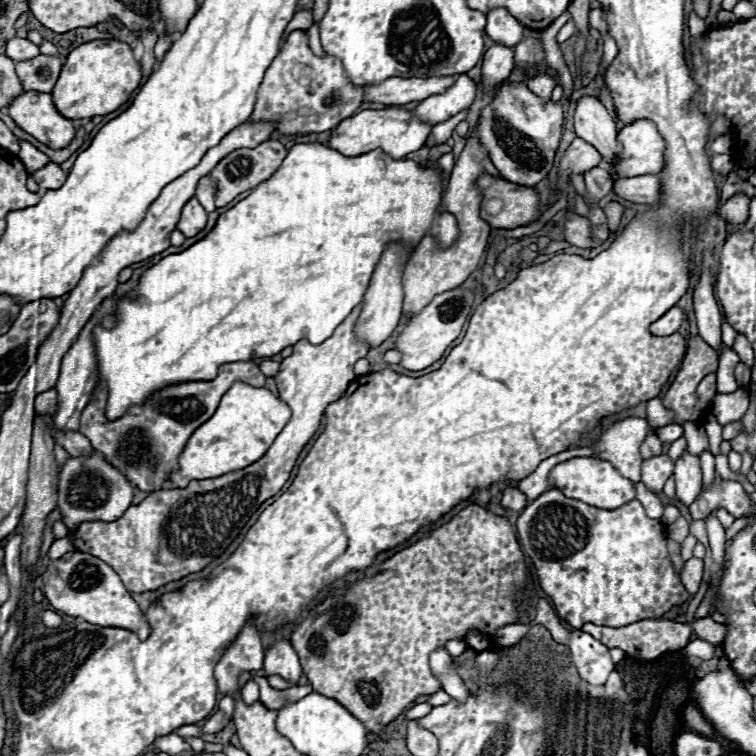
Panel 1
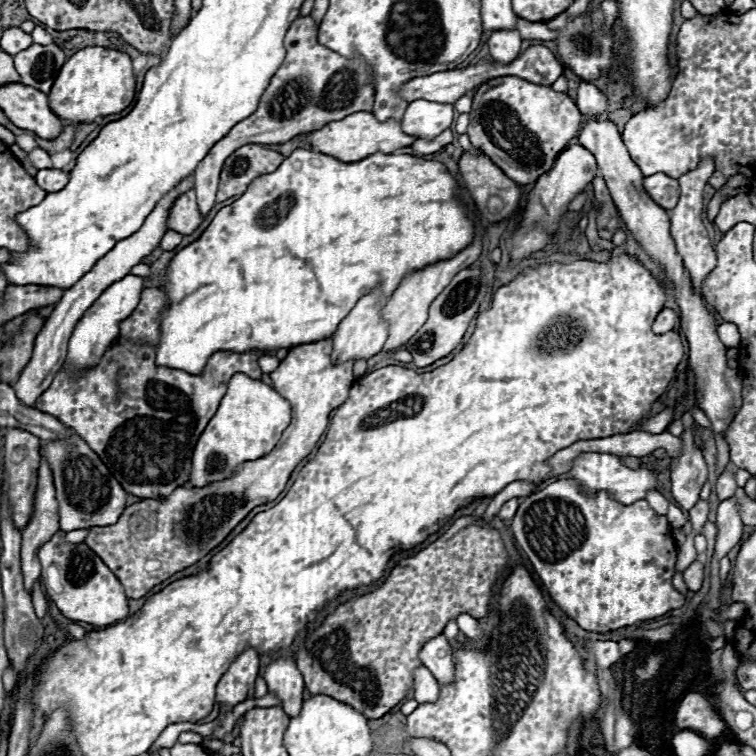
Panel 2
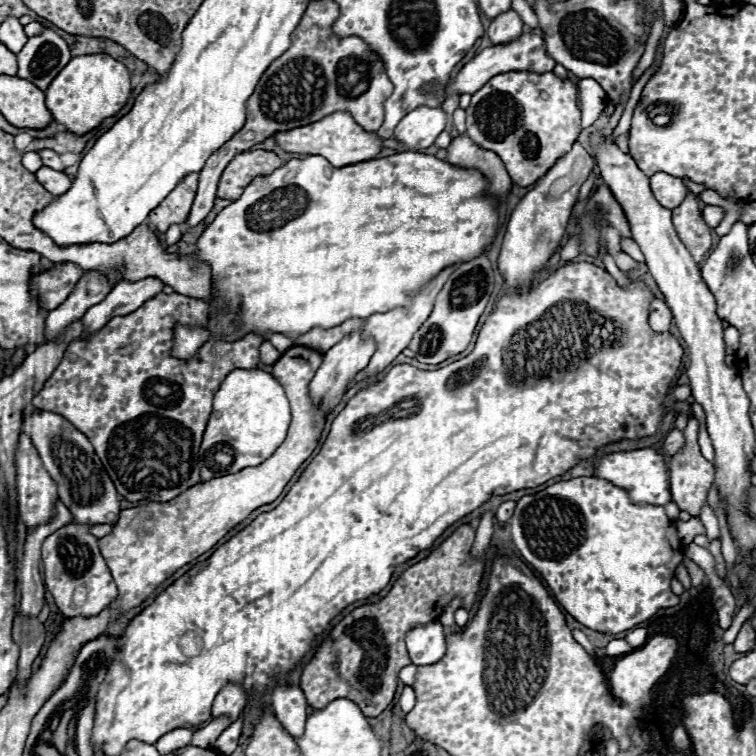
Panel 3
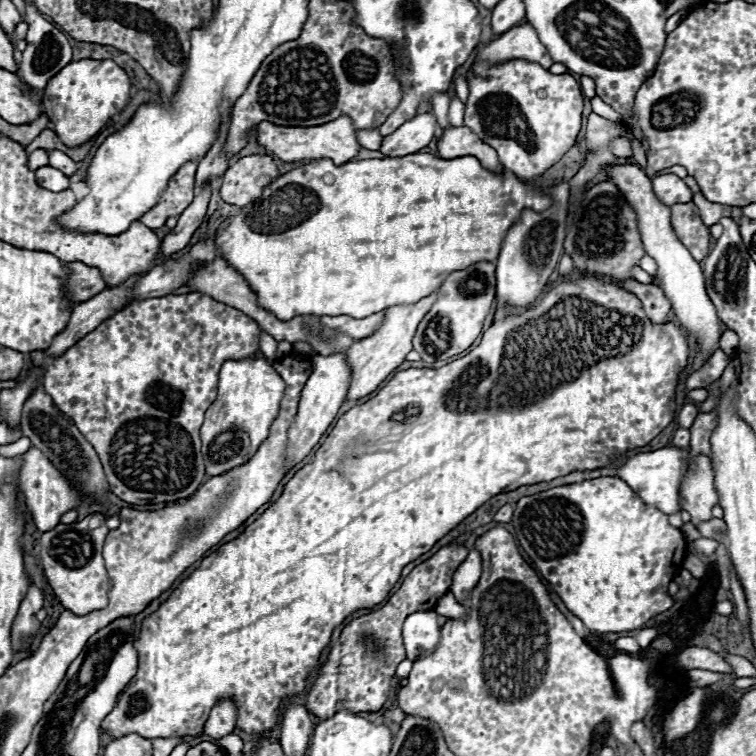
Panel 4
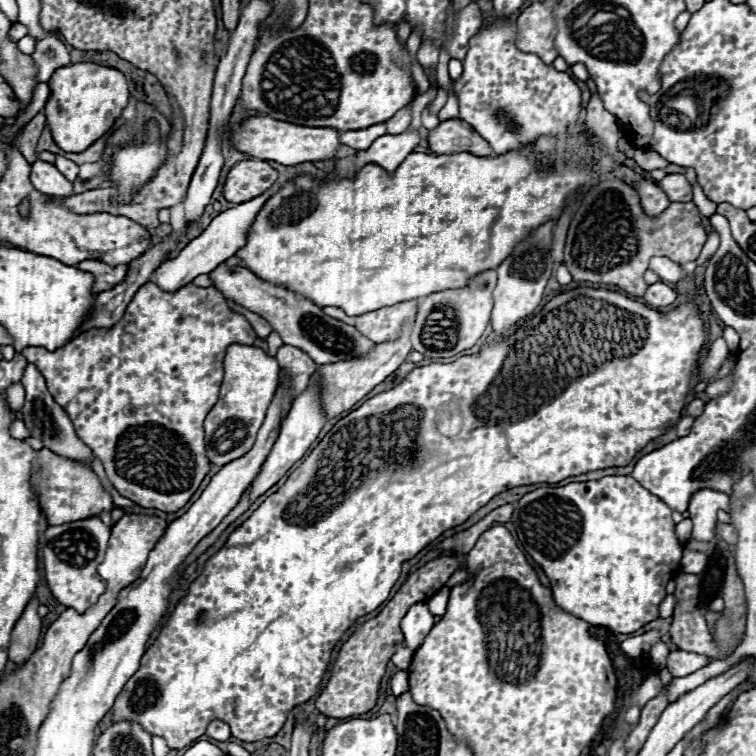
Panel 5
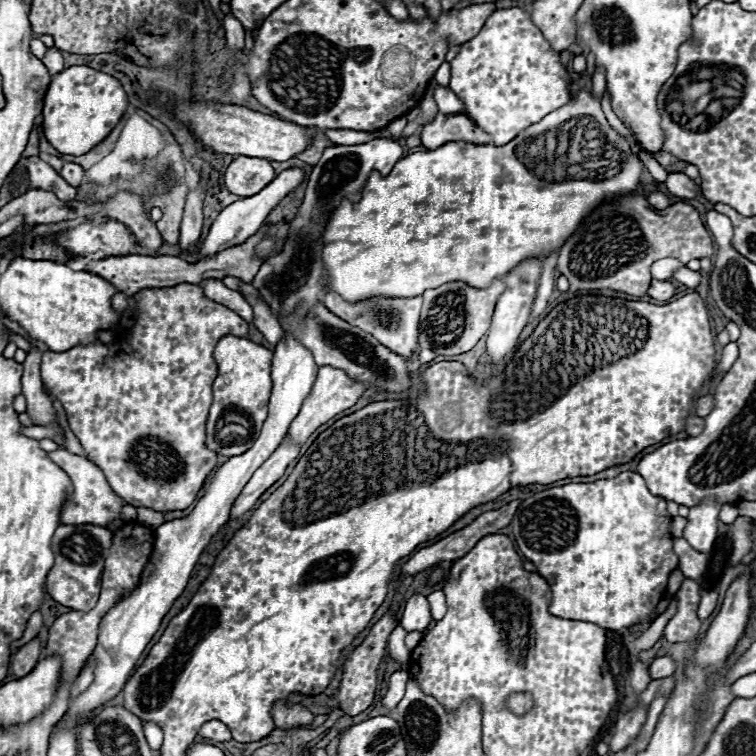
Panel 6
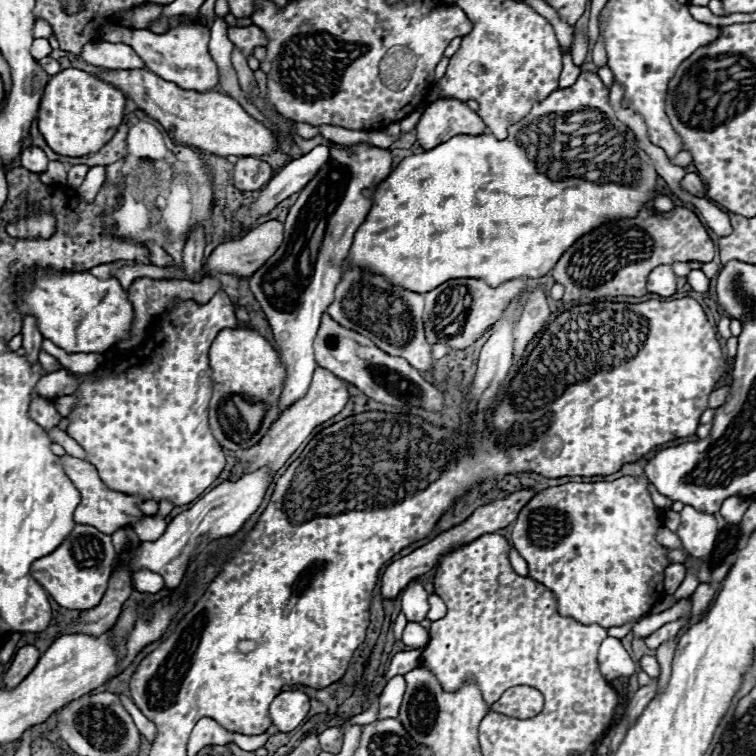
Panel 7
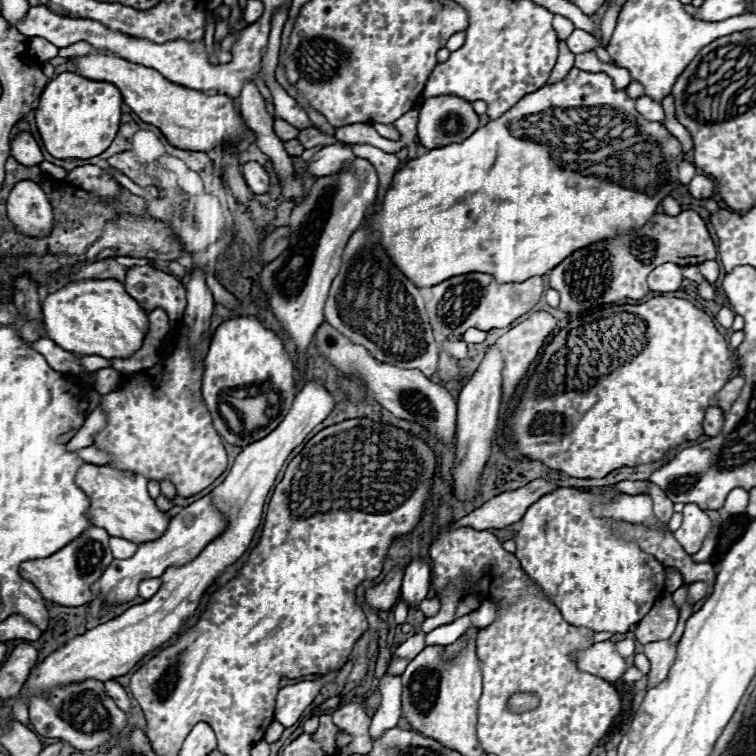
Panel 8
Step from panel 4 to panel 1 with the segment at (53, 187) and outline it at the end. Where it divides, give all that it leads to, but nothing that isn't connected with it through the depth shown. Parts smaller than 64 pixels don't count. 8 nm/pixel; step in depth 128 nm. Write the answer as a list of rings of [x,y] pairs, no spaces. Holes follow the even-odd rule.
[[[50,162],[50,164],[46,164],[44,168],[36,170],[32,176],[36,178],[36,182],[38,182],[38,186],[40,186],[42,190],[50,190],[50,188],[60,188],[60,186],[66,182],[66,176],[68,176],[68,174],[66,174],[58,164]]]

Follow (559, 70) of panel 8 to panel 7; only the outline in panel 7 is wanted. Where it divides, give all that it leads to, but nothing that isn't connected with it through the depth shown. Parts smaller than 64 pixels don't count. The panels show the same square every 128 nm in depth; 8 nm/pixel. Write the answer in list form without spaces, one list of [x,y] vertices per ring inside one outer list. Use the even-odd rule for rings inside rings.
[[[562,48],[562,52],[564,52],[564,70],[560,74],[560,86],[562,88],[568,88],[578,78],[580,68],[572,62],[572,56],[570,56],[570,50],[568,48]]]

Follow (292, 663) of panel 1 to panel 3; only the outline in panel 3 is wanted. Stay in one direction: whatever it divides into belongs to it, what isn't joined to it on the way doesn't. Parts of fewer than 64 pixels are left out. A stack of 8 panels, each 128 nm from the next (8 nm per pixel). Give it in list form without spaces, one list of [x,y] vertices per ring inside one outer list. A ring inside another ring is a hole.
[[[276,686],[272,690],[272,708],[282,728],[292,736],[300,738],[304,734],[304,724],[308,718],[306,698],[298,686]]]

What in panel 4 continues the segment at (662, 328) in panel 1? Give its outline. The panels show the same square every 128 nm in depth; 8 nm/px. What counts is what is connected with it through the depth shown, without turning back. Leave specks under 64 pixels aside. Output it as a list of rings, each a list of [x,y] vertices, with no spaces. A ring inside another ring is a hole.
[[[626,280],[622,282],[624,290],[632,292],[634,296],[638,296],[644,304],[644,310],[648,314],[648,318],[656,324],[666,322],[666,314],[670,312],[670,300],[666,298],[664,290],[656,284],[640,284],[636,280]]]

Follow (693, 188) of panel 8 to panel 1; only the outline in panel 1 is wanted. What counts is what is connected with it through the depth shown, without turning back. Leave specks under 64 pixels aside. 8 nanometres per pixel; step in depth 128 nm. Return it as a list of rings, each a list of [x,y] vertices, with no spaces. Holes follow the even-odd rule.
[[[634,176],[622,178],[614,184],[614,192],[630,202],[658,204],[660,202],[660,178],[658,176]]]

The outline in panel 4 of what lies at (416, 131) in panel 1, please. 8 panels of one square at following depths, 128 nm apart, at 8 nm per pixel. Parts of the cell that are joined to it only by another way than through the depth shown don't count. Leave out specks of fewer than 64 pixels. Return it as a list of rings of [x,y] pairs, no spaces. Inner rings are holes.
[[[340,116],[338,120],[326,122],[322,126],[276,126],[270,122],[260,122],[256,126],[256,140],[258,144],[266,150],[266,154],[276,156],[282,162],[298,162],[298,160],[320,160],[320,158],[330,158],[334,164],[346,164],[352,160],[360,144],[356,142],[356,130],[352,128],[352,120],[348,116]]]

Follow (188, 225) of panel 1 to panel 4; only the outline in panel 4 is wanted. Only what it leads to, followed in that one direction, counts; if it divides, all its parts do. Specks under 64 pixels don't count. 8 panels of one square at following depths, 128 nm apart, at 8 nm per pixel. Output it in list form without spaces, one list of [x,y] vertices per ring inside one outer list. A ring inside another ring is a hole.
[[[188,160],[168,182],[168,188],[160,194],[158,202],[142,214],[138,220],[148,228],[164,226],[168,216],[178,216],[186,206],[192,204],[194,198],[194,174],[198,160]]]

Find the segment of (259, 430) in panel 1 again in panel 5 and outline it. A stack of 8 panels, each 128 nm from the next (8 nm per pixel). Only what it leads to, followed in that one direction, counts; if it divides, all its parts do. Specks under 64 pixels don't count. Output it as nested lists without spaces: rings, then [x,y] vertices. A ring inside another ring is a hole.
[[[230,344],[226,348],[226,356],[224,356],[224,380],[222,380],[222,386],[220,386],[220,398],[218,402],[214,404],[214,408],[208,412],[206,420],[204,420],[204,432],[206,432],[206,438],[208,438],[208,444],[216,432],[218,426],[222,426],[228,418],[238,418],[246,424],[246,438],[244,442],[230,450],[230,452],[224,452],[224,454],[218,454],[214,448],[208,446],[208,456],[210,456],[210,462],[216,464],[216,466],[224,466],[228,464],[230,460],[236,460],[238,456],[244,456],[250,446],[254,444],[254,438],[256,438],[256,432],[266,416],[266,408],[270,406],[270,400],[276,392],[276,386],[278,386],[278,372],[280,372],[280,366],[276,362],[276,358],[268,356],[264,350],[256,348],[256,346],[246,346],[246,344]]]

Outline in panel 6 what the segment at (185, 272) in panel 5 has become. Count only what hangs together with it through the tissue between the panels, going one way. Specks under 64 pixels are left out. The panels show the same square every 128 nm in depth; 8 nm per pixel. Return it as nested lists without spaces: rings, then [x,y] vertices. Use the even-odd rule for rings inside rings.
[[[288,168],[284,172],[280,172],[262,192],[254,194],[254,196],[248,196],[248,198],[242,198],[230,206],[226,206],[218,218],[214,220],[214,224],[210,226],[210,232],[208,236],[204,238],[200,250],[198,250],[198,260],[202,256],[210,256],[210,252],[222,252],[222,248],[232,248],[234,244],[242,244],[242,240],[248,240],[254,232],[258,232],[258,228],[264,224],[266,216],[280,204],[280,200],[294,192],[302,182],[306,180],[306,170],[304,168]]]

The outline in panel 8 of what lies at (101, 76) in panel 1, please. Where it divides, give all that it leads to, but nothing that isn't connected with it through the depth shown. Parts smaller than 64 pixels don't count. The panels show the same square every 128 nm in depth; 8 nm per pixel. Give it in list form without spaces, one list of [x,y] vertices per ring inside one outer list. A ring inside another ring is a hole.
[[[62,72],[50,80],[36,108],[36,126],[44,148],[58,160],[94,158],[114,140],[120,126],[122,96],[114,84],[82,78],[74,72]]]

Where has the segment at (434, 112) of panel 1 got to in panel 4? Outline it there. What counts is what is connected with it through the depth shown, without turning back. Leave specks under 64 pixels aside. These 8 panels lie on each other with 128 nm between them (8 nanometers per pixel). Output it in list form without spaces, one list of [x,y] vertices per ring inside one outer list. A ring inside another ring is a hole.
[[[418,114],[412,120],[404,122],[392,134],[384,136],[380,152],[390,158],[420,152],[434,138],[434,126],[436,126],[434,114]]]

